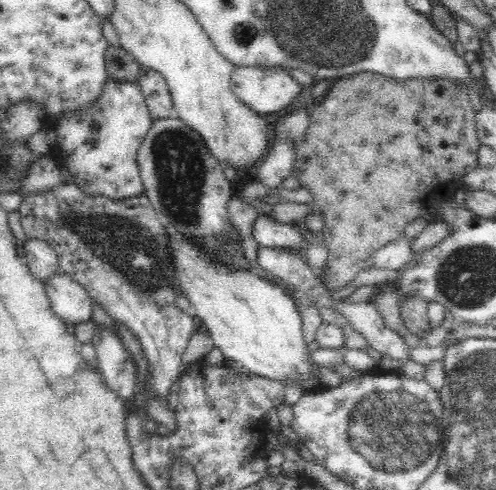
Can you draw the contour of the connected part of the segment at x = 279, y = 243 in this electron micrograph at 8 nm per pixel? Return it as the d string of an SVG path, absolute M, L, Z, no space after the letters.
M259 214L254 224L254 236L258 246L280 248L292 253L305 250L305 241L296 227L278 222L265 214Z

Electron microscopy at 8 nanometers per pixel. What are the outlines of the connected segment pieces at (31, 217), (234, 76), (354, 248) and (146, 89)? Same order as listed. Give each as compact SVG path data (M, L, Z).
M60 183L43 193L24 195L17 211L27 238L44 240L54 250L58 256L59 272L80 283L94 304L102 307L116 322L128 325L130 332L140 339L151 374L146 384L135 389L136 406L145 409L145 398L150 393L167 400L170 387L181 376L181 354L196 326L193 313L182 311L176 304L176 286L172 286L176 275L168 249L169 235L146 193L124 200L110 200L105 196L87 195L76 183Z
M236 66L231 74L231 91L254 112L271 117L284 112L287 106L294 104L298 94L302 92L300 85L283 68L258 68L257 66Z
M362 72L351 75L350 77L340 77L339 80L329 86L325 96L320 102L310 106L308 125L304 138L297 146L294 166L291 175L300 182L302 187L308 189L313 195L316 210L323 213L325 244L328 248L328 257L325 264L325 274L327 282L324 287L330 291L337 290L348 285L362 270L364 262L368 260L370 254L395 242L405 232L405 226L414 222L416 218L434 222L434 204L436 202L448 201L451 198L453 190L459 187L459 181L468 174L478 164L478 150L480 141L477 137L477 128L475 125L475 111L470 103L469 87L461 82L452 82L445 78L430 78L422 80L421 78L410 78L404 82L395 81L394 79L376 74L373 72Z
M144 68L136 81L144 93L145 101L153 120L174 115L172 95L162 75L154 70Z

